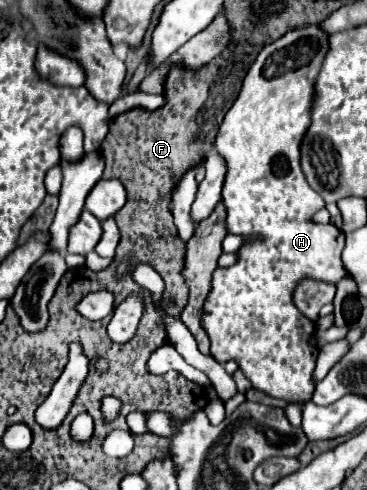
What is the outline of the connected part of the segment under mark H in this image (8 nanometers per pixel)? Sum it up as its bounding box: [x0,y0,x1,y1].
[202,25,346,403]

